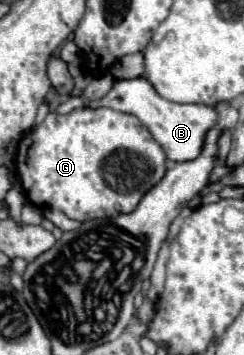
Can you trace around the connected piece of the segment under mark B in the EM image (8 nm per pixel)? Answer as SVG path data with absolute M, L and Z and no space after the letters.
M131 78L131 80L115 80L113 88L95 102L95 106L107 106L119 112L133 114L141 120L141 124L151 132L151 136L159 142L159 146L165 150L167 158L173 162L185 162L199 156L199 150L203 148L203 134L217 122L217 112L211 106L205 104L177 104L161 98L153 84L145 78Z

